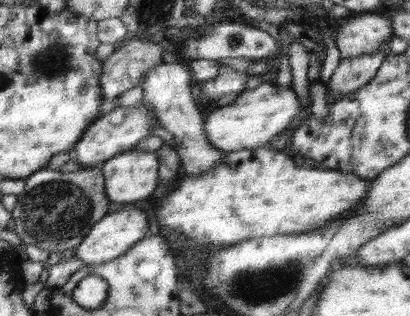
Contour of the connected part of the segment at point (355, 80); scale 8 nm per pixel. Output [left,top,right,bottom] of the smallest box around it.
[329,40,391,103]

